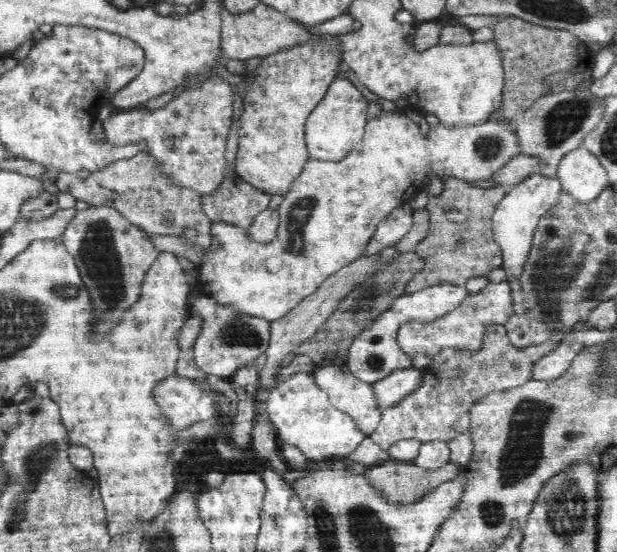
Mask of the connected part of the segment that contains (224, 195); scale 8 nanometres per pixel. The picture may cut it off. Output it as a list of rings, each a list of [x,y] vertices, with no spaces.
[[[236,173],[224,178],[222,185],[211,195],[201,195],[201,205],[205,215],[212,222],[225,222],[239,228],[249,228],[258,213],[265,211],[270,203],[271,195],[254,189],[243,181]]]

